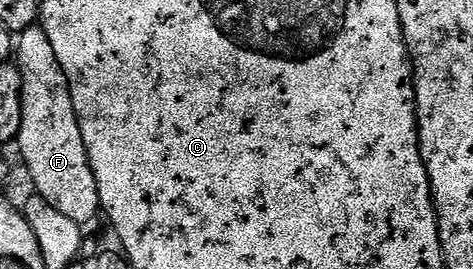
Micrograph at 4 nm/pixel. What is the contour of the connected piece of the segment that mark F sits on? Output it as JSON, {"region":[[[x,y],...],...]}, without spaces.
{"region":[[[41,26],[26,28],[17,36],[17,63],[23,70],[23,117],[21,118],[21,130],[17,147],[23,155],[23,164],[31,175],[31,184],[34,191],[49,206],[53,206],[60,212],[73,218],[81,226],[87,223],[96,215],[100,215],[99,191],[97,182],[93,178],[91,163],[85,150],[83,135],[77,122],[77,114],[73,110],[73,98],[69,90],[69,82],[65,78],[65,70],[61,70],[61,62],[57,62],[57,53],[49,43],[49,34]]]}

